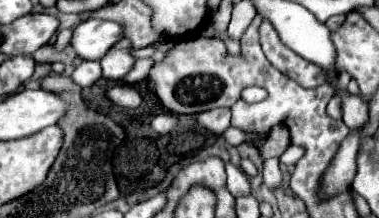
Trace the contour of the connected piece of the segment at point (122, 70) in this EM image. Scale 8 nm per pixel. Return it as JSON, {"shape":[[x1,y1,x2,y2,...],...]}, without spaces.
{"shape":[[125,39,119,43,119,49,111,49,103,59,101,59,101,65,103,65,103,77,105,79,119,79,123,77,135,63,135,59,129,55,131,51,131,41]]}

